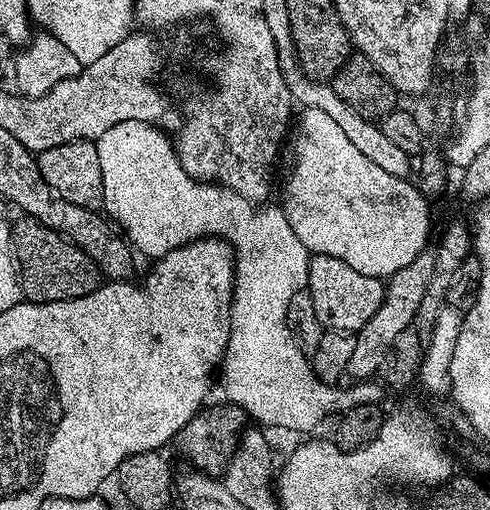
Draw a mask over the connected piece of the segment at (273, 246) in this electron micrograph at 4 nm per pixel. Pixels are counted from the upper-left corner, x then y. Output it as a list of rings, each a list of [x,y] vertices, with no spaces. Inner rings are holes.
[[[129,120],[128,122],[120,122],[116,126],[112,126],[96,141],[98,153],[100,154],[100,174],[104,174],[104,198],[102,199],[102,208],[104,209],[105,215],[109,217],[111,221],[114,221],[116,224],[118,222],[122,226],[123,229],[121,228],[121,231],[124,233],[125,239],[129,241],[139,253],[142,251],[144,255],[154,256],[153,258],[161,258],[172,250],[183,248],[185,244],[191,244],[193,240],[200,240],[203,238],[221,238],[229,243],[235,258],[234,288],[233,302],[230,305],[229,342],[223,356],[222,366],[223,369],[226,368],[230,372],[238,370],[238,374],[226,374],[222,378],[224,392],[228,396],[227,401],[243,408],[251,419],[252,417],[256,419],[253,421],[256,421],[265,427],[274,426],[290,432],[310,432],[316,429],[321,424],[322,420],[332,413],[336,413],[336,416],[338,416],[348,413],[358,406],[372,404],[381,405],[384,402],[383,399],[386,396],[386,391],[388,391],[387,387],[381,381],[355,381],[347,384],[348,386],[344,386],[345,384],[325,383],[317,377],[312,369],[307,353],[305,353],[302,347],[296,342],[295,336],[288,326],[287,314],[291,306],[292,298],[296,296],[296,292],[307,289],[308,266],[310,265],[312,253],[304,246],[304,242],[300,242],[300,237],[292,230],[292,225],[288,222],[288,218],[284,214],[284,210],[281,206],[274,202],[268,202],[262,207],[259,207],[262,209],[257,212],[257,210],[254,209],[257,208],[255,201],[248,200],[240,194],[236,194],[232,189],[223,188],[221,184],[207,182],[205,180],[193,180],[188,174],[188,170],[184,170],[184,166],[180,166],[178,152],[174,149],[171,137],[168,138],[166,136],[169,135],[167,135],[163,129],[153,124]]]

